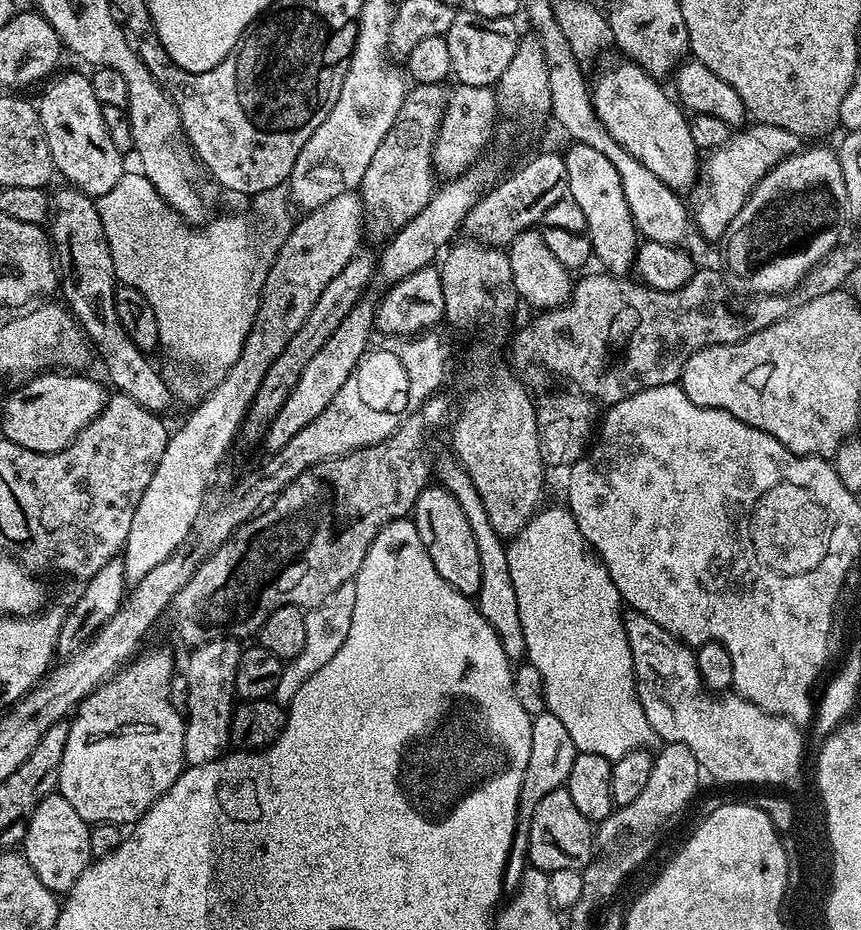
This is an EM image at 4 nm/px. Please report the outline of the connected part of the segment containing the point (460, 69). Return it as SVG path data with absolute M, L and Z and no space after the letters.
M471 10L457 11L450 30L443 36L446 47L450 49L450 66L457 85L479 88L499 85L522 39L522 32L516 29L516 22L512 18L486 18Z

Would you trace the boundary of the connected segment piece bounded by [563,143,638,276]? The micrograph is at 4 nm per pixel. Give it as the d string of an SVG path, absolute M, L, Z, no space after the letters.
M573 143L571 147L569 152L563 153L568 175L568 196L578 202L582 214L586 214L586 226L590 230L595 259L600 259L611 275L624 276L631 273L636 263L638 233L630 214L630 206L626 206L626 194L622 194L622 180L618 178L618 170L614 170L614 162L610 162L606 154L598 154L594 146Z

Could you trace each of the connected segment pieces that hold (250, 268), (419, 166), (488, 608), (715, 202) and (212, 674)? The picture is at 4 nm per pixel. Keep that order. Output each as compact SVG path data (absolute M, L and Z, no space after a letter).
M126 170L118 180L117 185L113 187L109 193L99 196L95 199L96 209L98 210L98 218L102 221L102 228L105 231L107 245L110 246L111 262L114 263L114 272L117 283L129 288L136 288L150 302L150 306L154 309L155 317L158 321L158 334L160 345L163 349L168 348L170 357L176 360L185 360L180 372L170 378L170 387L173 395L182 398L189 404L197 403L207 392L211 391L213 386L220 381L226 373L229 372L230 366L238 360L241 354L242 346L245 344L246 335L250 332L250 326L253 325L254 318L257 316L258 302L260 301L262 286L265 284L266 274L269 268L277 258L278 250L286 244L286 239L293 232L293 226L296 218L294 208L291 203L291 185L282 183L278 186L260 191L258 195L252 198L256 218L252 219L250 224L246 224L245 220L238 216L220 216L209 221L205 226L193 226L183 220L170 205L161 198L158 190L154 189L154 184L144 176L141 171Z
M416 84L407 89L398 110L398 118L394 118L394 126L386 130L386 138L382 138L374 158L370 158L370 166L366 166L366 174L358 189L359 198L364 204L364 222L369 237L372 235L376 240L387 241L398 230L402 230L402 226L406 226L414 214L421 212L426 202L430 202L434 191L432 151L436 145L436 135L440 133L444 112L448 109L448 94L449 89L444 84Z
M442 458L434 464L434 476L437 483L458 500L462 506L462 514L466 514L466 522L470 522L470 530L474 530L474 542L478 542L478 563L482 565L482 586L478 586L474 597L474 607L480 611L482 618L494 626L498 638L502 642L502 650L509 661L523 661L526 656L526 640L522 634L522 620L518 618L518 598L514 595L514 582L510 579L510 564L505 541L490 526L490 518L486 518L486 508L482 506L482 498L474 489L466 470L453 458Z
M753 123L752 128L748 127L741 127L723 146L707 153L702 164L701 184L691 193L690 216L695 231L697 228L708 240L719 241L730 226L734 214L742 210L764 175L802 147L801 137L790 134L790 130L757 123Z
M231 636L205 640L195 645L182 675L189 687L189 704L184 721L184 759L189 765L205 764L225 755L230 748L230 722L236 694L236 671L242 644Z

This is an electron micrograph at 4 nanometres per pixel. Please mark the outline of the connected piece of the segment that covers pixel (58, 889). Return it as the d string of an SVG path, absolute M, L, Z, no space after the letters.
M59 794L42 798L32 811L24 831L22 855L47 888L57 894L67 894L74 882L78 882L82 870L86 870L86 866L94 859L90 850L90 826L78 818L74 806L70 806L66 798Z

